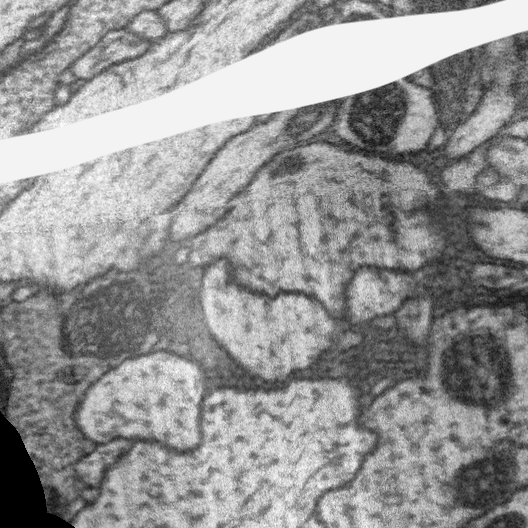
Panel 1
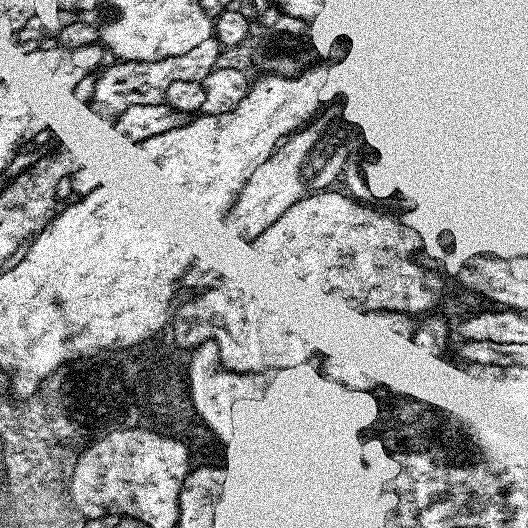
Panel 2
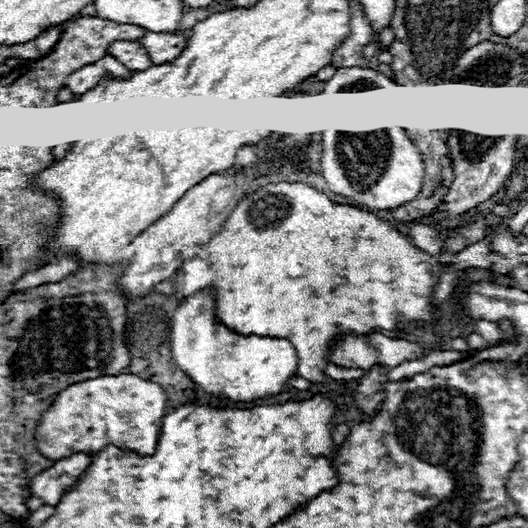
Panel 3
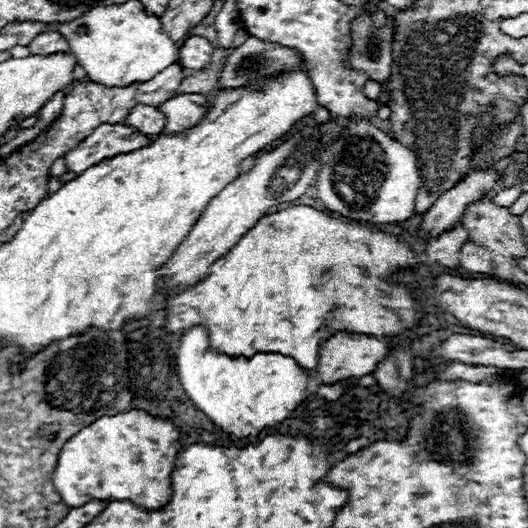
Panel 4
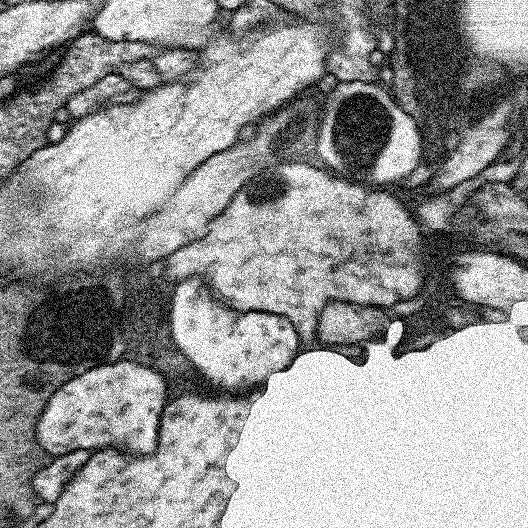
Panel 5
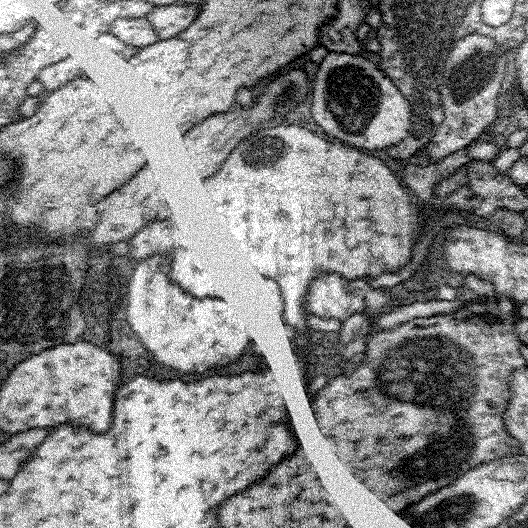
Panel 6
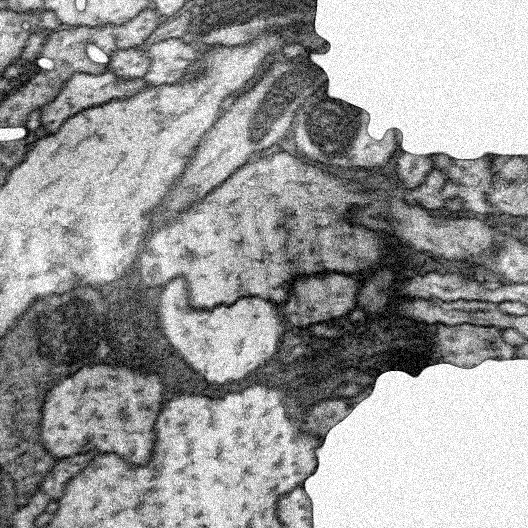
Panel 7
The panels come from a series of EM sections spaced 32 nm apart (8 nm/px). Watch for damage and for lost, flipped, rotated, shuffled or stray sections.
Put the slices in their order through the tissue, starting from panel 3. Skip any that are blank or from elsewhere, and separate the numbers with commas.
3, 6, 5, 1, 4, 2, 7

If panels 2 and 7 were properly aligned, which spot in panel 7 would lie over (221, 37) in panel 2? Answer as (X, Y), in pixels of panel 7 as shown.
(158, 8)

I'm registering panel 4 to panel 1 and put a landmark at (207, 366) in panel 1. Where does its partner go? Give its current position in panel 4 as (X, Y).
(182, 422)

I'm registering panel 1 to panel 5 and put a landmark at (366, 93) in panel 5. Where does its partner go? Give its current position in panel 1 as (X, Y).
(365, 11)

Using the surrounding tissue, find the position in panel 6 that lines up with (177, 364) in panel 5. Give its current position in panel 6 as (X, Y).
(131, 349)

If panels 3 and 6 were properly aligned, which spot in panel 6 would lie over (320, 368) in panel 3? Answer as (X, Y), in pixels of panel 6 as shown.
(302, 317)

